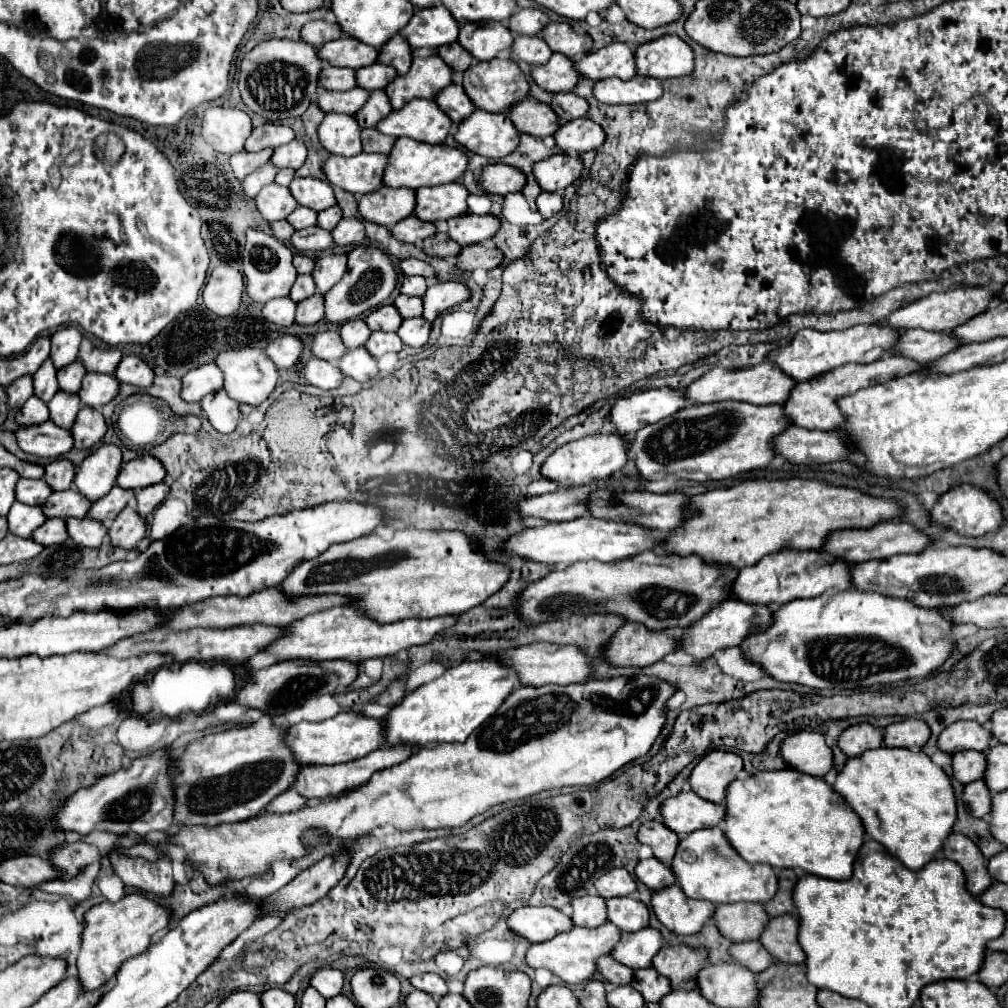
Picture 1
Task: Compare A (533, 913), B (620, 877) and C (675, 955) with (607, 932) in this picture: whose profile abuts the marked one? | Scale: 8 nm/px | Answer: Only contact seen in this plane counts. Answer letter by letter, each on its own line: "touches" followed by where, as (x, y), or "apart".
A: touches (553, 936)
B: apart
C: apart

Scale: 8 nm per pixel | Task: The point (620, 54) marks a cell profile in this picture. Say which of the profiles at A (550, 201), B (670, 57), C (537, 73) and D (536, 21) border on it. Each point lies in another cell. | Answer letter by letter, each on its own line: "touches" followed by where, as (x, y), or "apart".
A: apart
B: touches (634, 60)
C: touches (575, 70)
D: apart

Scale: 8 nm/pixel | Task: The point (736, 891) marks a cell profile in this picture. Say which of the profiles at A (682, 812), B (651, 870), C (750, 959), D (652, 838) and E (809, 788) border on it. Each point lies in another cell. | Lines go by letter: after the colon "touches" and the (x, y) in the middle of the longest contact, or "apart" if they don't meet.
A: touches (699, 829)
B: touches (673, 873)
C: apart
D: touches (674, 852)
E: touches (741, 856)

